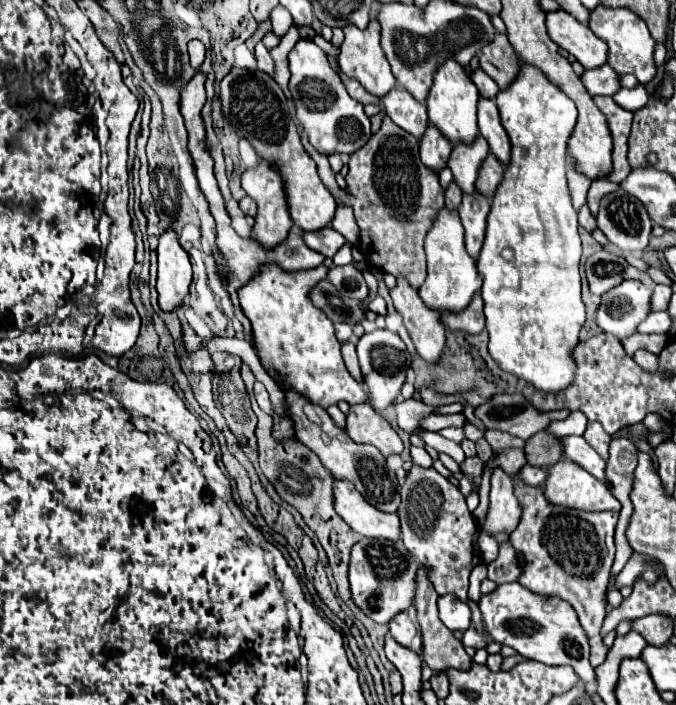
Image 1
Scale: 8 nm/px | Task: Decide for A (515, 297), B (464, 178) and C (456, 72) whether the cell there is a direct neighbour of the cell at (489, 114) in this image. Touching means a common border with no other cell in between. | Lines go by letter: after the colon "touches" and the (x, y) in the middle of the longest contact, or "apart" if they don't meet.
A: touches (505, 130)
B: touches (486, 142)
C: touches (476, 117)

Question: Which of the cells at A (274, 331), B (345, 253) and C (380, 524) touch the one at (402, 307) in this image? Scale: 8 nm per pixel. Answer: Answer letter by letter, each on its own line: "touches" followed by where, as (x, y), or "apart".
A: apart
B: apart
C: apart

